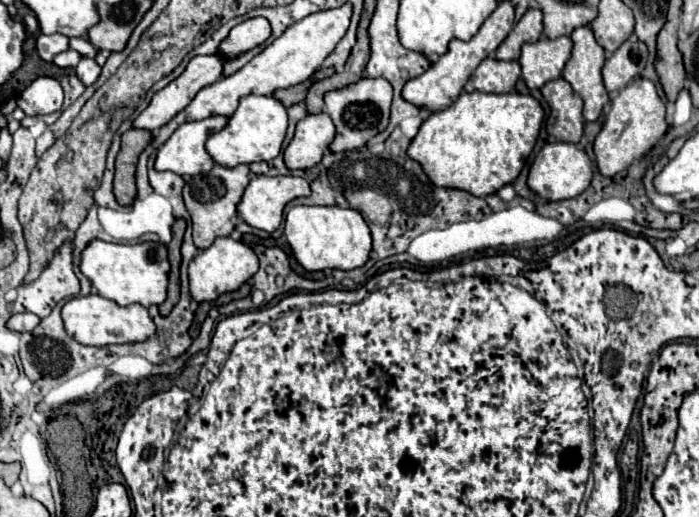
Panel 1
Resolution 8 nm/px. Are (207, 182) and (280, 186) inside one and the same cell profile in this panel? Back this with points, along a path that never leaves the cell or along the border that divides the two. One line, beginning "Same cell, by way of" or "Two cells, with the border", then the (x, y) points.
Two cells, with the border (240, 220), (237, 206), (244, 196), (246, 187), (250, 184), (252, 175)

